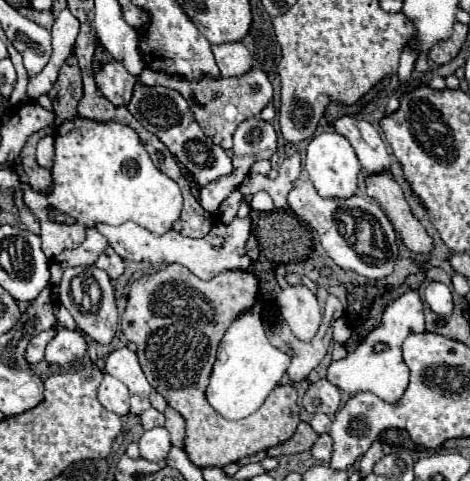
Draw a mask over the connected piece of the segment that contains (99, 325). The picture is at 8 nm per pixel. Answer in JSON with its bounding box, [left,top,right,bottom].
[60,266,118,345]

